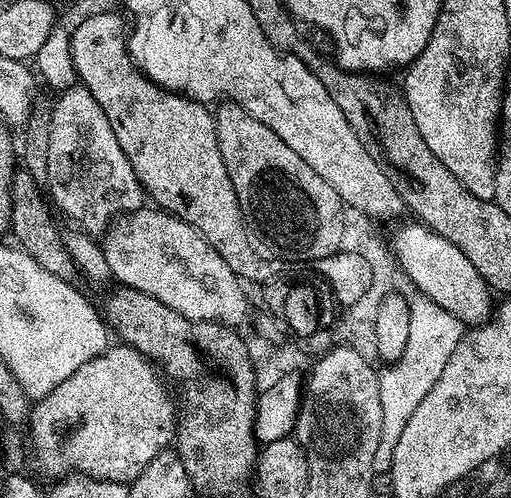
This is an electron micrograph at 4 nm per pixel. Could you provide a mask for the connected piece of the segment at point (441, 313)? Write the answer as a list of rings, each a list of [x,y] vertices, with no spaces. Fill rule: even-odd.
[[[437,303],[431,304],[431,320],[409,320],[409,339],[405,342],[405,350],[401,358],[386,365],[387,369],[379,372],[379,389],[381,390],[381,442],[377,442],[377,454],[373,454],[375,472],[387,474],[391,471],[393,450],[401,438],[401,430],[405,430],[413,410],[417,410],[421,389],[426,390],[441,378],[441,370],[445,370],[445,362],[449,362],[449,354],[461,342],[465,325],[456,317],[447,320],[447,312]]]

